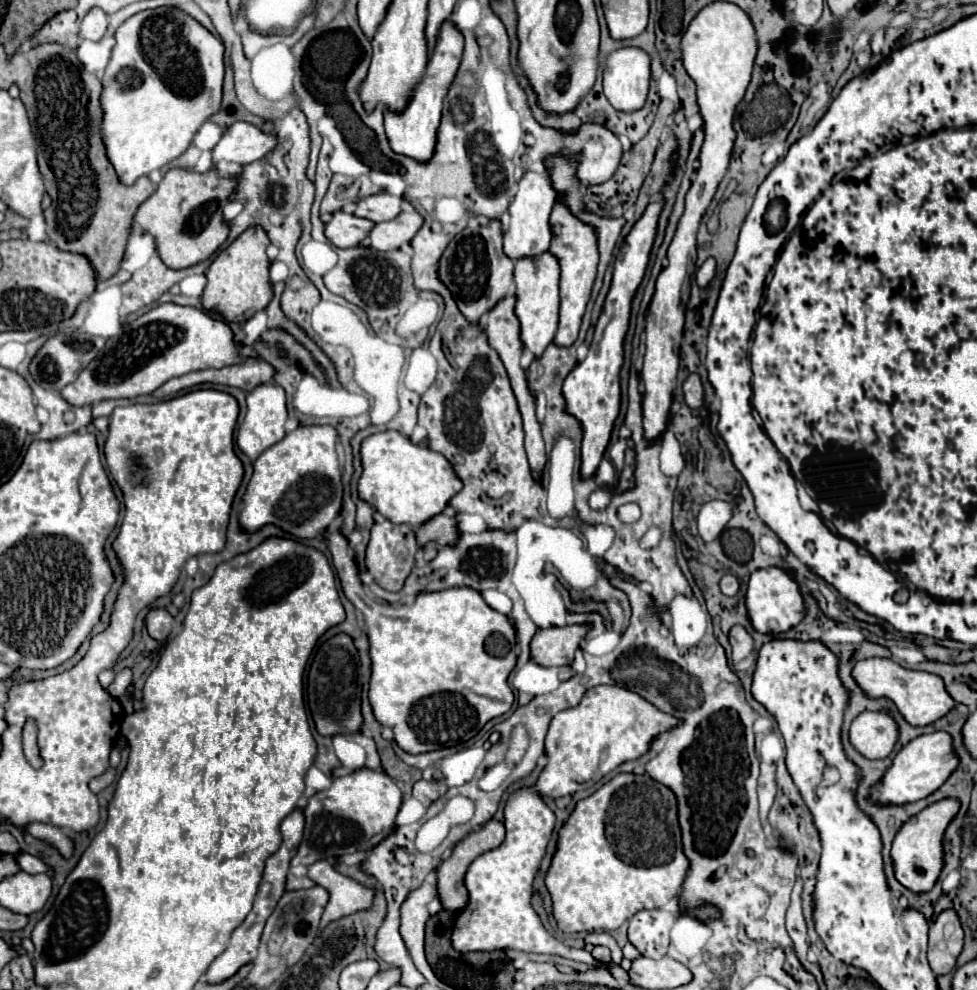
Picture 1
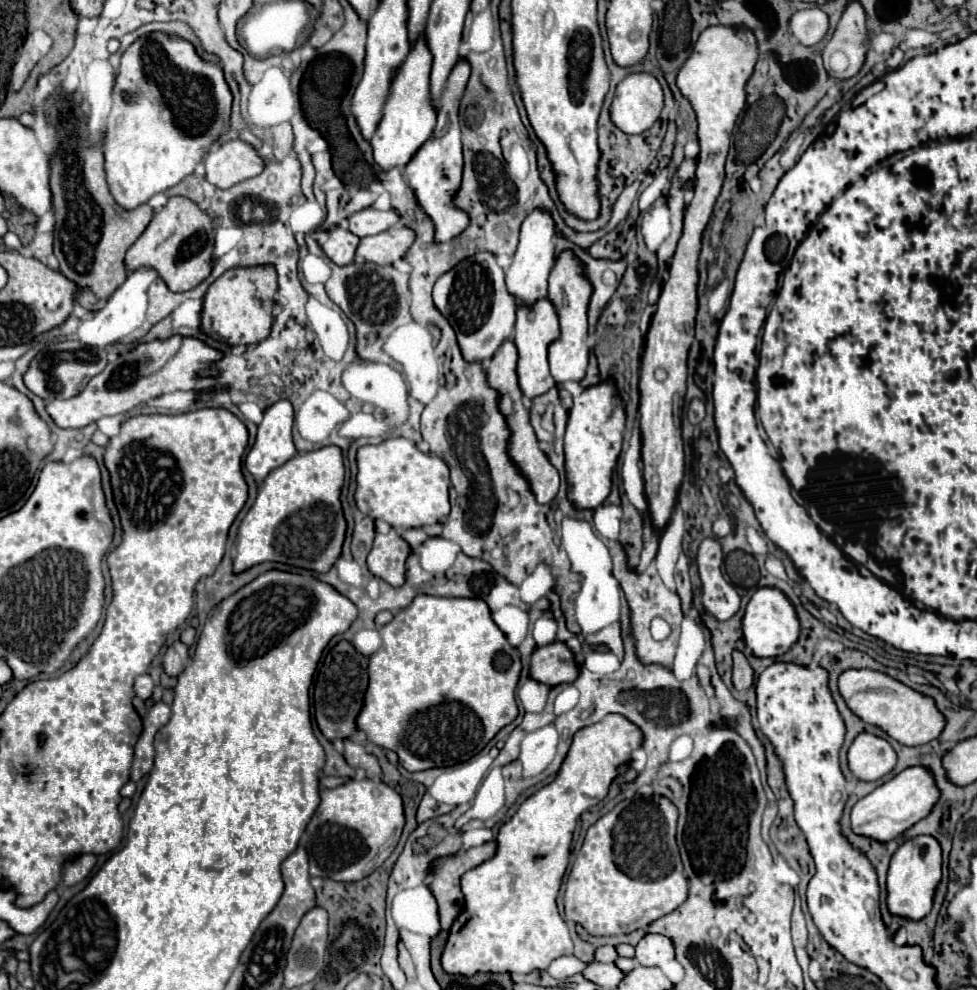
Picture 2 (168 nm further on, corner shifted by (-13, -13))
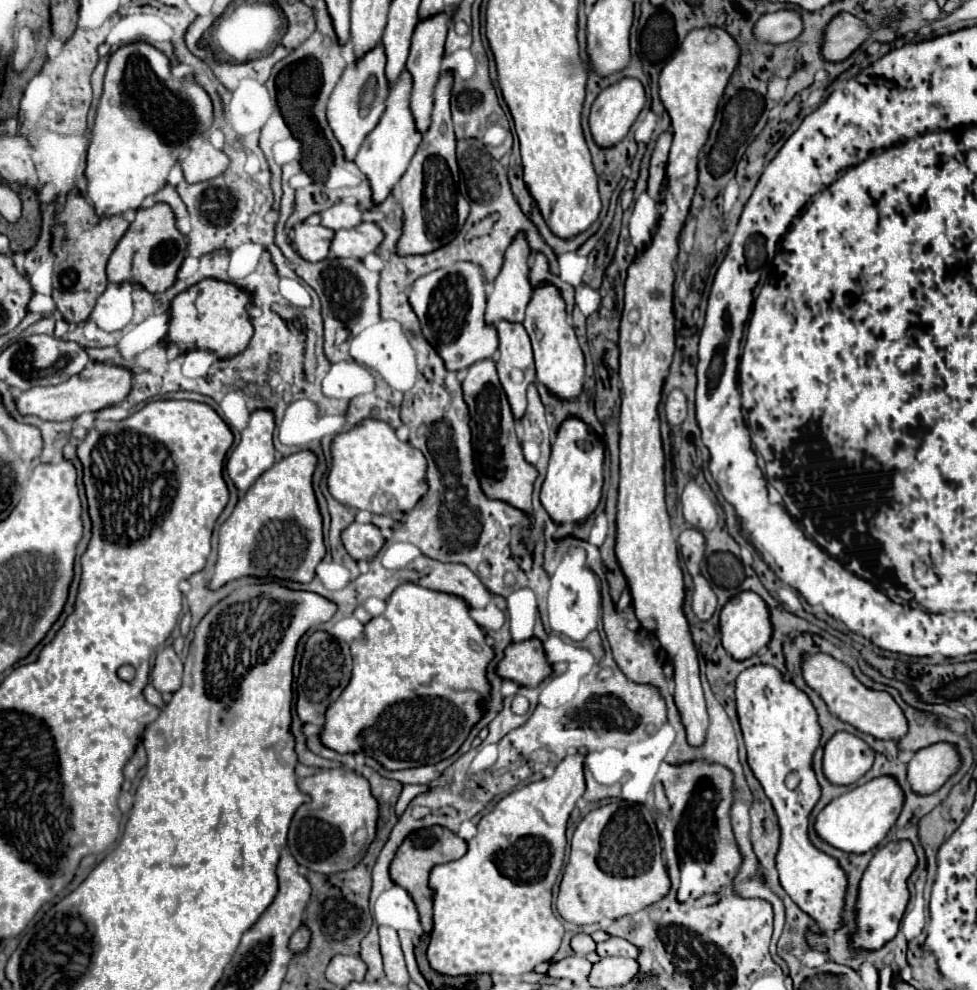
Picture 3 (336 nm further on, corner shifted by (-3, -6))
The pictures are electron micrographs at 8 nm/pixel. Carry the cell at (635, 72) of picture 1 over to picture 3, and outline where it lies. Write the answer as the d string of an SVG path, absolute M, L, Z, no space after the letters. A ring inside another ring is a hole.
M621 79L615 85L609 85L607 89L603 89L599 93L599 97L593 101L591 105L591 113L589 113L589 129L593 135L593 141L601 147L607 149L611 145L617 145L629 131L629 127L633 125L633 121L637 119L639 111L645 105L645 89L637 79Z

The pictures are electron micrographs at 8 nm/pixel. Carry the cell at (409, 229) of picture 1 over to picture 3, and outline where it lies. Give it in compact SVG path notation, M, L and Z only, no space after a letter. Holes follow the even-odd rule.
M359 223L351 229L335 231L335 237L331 241L331 253L339 259L343 257L361 259L367 253L375 253L381 241L383 231L375 223Z

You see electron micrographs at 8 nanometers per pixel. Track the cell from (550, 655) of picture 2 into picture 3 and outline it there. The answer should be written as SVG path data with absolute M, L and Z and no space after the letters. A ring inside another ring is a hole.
M531 637L521 643L507 645L495 673L501 679L511 679L523 687L537 687L551 675L551 665L545 659L541 641Z

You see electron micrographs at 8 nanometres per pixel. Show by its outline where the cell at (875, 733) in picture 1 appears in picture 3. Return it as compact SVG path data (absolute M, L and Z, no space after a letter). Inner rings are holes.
M835 733L823 753L823 773L833 785L851 785L859 781L873 765L873 749L851 733Z

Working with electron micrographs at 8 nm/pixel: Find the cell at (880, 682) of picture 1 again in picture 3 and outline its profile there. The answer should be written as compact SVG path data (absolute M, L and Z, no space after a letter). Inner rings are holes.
M803 653L801 655L801 675L803 675L805 683L825 701L829 711L835 717L839 717L843 723L853 725L857 731L873 735L877 739L885 739L885 741L897 741L907 733L907 721L905 721L899 705L893 701L893 697L885 691L871 691L871 689L863 687L855 679L851 669L845 663L833 659L831 655Z

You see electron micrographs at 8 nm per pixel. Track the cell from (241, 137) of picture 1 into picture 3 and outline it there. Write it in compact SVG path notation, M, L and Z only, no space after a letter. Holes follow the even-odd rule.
M205 141L199 149L189 151L189 155L181 161L183 175L187 183L201 183L221 175L229 165L229 159L223 151L215 149L209 141Z

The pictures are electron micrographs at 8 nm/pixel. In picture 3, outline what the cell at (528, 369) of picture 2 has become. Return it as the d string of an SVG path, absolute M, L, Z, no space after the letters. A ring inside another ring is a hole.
M499 321L497 323L497 335L499 335L499 359L495 361L497 365L497 373L499 373L499 381L505 389L505 395L509 399L511 411L515 419L521 419L527 407L525 401L525 391L527 385L531 385L535 381L535 365L533 365L533 351L531 351L531 341L529 335L525 331L525 327L521 323L507 323L507 321Z

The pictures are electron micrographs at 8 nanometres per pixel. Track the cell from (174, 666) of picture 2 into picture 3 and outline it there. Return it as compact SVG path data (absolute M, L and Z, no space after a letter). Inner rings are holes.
M165 647L153 665L151 671L151 685L161 693L175 693L181 687L183 677L183 663L173 651L173 647Z

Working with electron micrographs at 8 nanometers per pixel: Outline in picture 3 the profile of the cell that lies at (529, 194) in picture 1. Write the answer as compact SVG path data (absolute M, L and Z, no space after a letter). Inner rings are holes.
M517 235L515 241L509 245L507 253L505 253L505 263L503 269L499 273L499 277L495 279L493 291L487 297L487 311L485 311L485 323L487 325L495 325L497 321L509 321L509 323L521 323L523 315L525 315L525 307L531 299L531 283L527 281L527 273L529 273L529 247L523 235Z

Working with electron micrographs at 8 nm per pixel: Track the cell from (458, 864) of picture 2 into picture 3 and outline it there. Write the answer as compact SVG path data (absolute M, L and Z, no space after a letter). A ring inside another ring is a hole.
M427 827L427 829L419 829L423 833L409 833L405 837L405 841L399 845L391 865L389 865L389 877L395 885L407 889L407 893L411 895L411 899L415 901L415 907L417 907L417 913L419 913L419 919L421 919L421 927L423 927L423 933L429 933L433 929L433 919L431 919L431 899L433 899L433 893L427 885L429 881L429 871L431 867L439 865L439 863L449 863L449 861L455 861L459 857L465 855L467 851L467 843L457 837L453 831L449 831L447 827Z

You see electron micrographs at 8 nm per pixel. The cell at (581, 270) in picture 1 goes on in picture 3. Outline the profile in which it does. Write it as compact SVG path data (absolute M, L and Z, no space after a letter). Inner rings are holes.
M541 287L533 291L533 297L527 305L523 327L531 337L533 353L535 353L535 369L537 379L547 387L549 393L553 393L561 401L575 401L583 391L583 377L585 377L585 361L583 351L577 343L575 331L567 319L565 303L561 299L561 293L553 287Z

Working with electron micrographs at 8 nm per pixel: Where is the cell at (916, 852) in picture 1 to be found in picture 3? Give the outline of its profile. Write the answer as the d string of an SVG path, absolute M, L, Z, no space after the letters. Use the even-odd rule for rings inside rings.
M891 841L885 847L877 849L857 889L857 903L855 903L857 927L851 937L851 947L855 951L877 951L897 935L903 911L909 901L907 877L911 875L915 865L917 865L917 855L909 841Z

